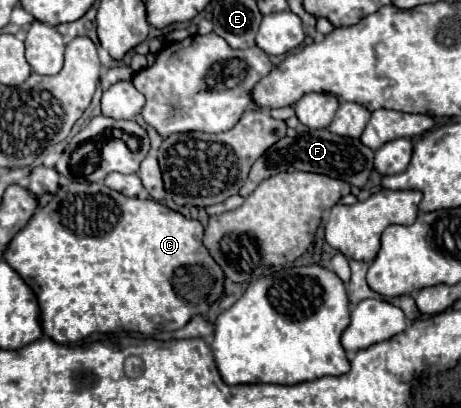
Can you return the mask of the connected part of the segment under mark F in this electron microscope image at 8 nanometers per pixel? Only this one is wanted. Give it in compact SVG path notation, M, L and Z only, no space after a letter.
M307 130L299 134L297 138L281 138L277 144L273 144L251 168L247 182L241 186L239 196L249 196L257 184L269 176L275 176L279 172L285 172L289 166L295 170L305 170L305 172L317 172L325 174L343 182L349 182L355 188L363 188L373 172L373 156L375 152L361 144L361 140L355 138L343 138L337 134L331 134L329 130Z

